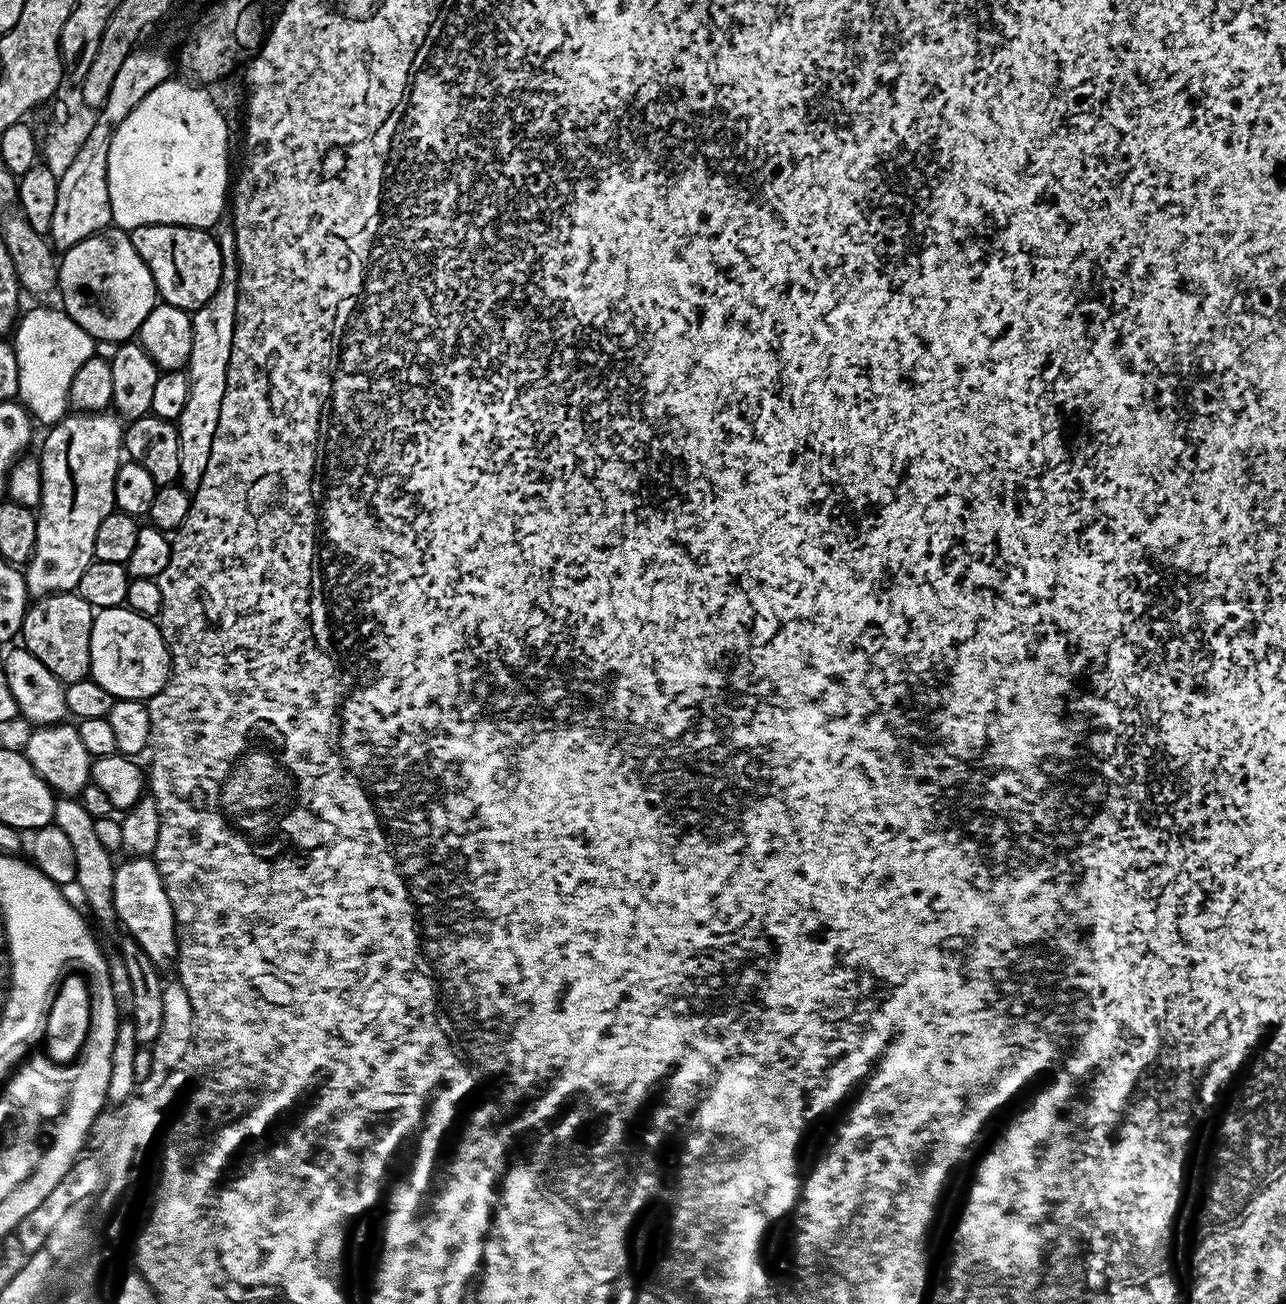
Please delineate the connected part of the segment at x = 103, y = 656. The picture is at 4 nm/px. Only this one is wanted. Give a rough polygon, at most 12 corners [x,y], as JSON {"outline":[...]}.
{"outline":[[102,608],[90,630],[91,679],[147,702],[170,675],[155,619]]}

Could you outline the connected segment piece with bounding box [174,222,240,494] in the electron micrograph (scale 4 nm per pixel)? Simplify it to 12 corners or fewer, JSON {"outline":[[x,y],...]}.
{"outline":[[214,229],[221,281],[191,313],[180,487],[196,493],[226,398],[238,304],[236,232]]}

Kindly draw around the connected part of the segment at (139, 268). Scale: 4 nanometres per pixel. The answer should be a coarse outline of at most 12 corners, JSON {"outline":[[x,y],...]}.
{"outline":[[115,226],[58,260],[63,311],[93,341],[128,342],[158,303]]}

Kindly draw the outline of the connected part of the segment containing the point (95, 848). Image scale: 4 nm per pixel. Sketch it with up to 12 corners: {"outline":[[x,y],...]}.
{"outline":[[76,798],[52,815],[74,845],[75,887],[91,919],[118,928],[117,861],[97,837],[97,817]]}

